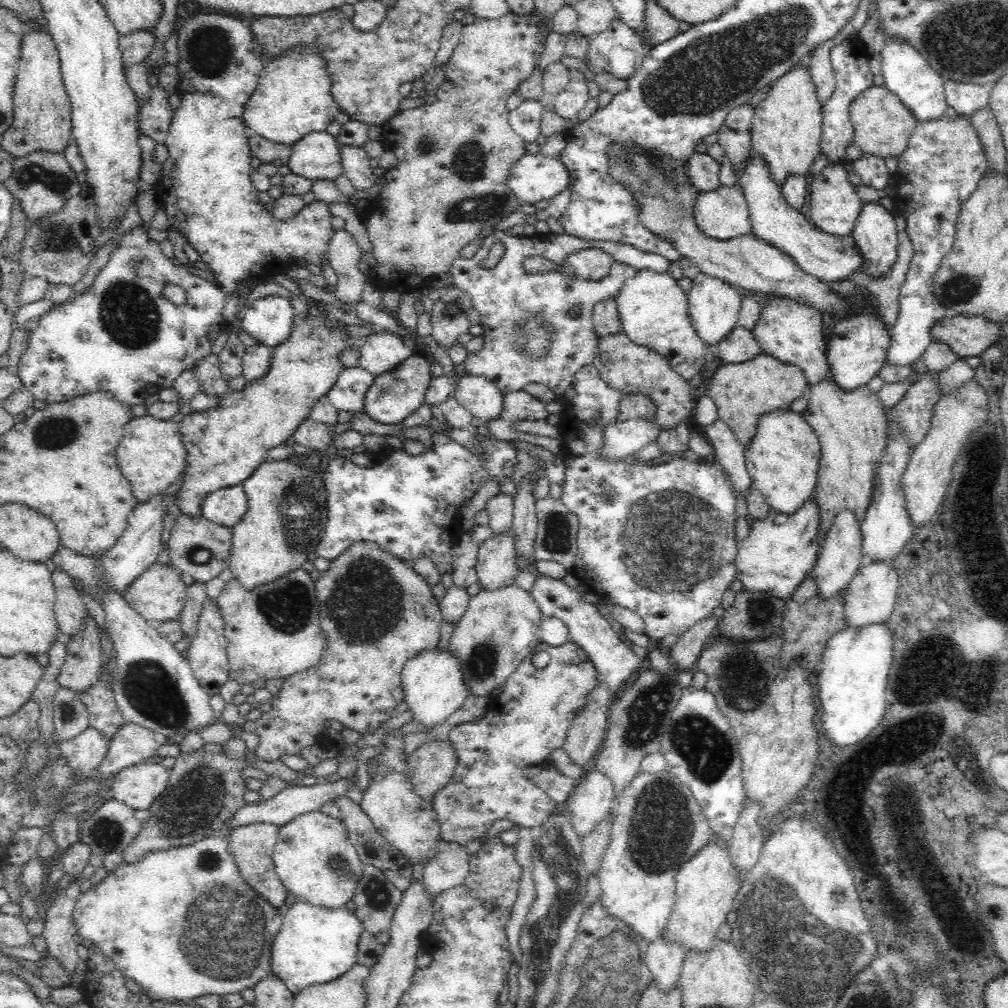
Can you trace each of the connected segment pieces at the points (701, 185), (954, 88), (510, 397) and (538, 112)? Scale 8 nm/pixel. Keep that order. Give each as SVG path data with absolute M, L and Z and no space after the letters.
M694 153L689 160L688 178L692 186L701 193L716 190L718 181L719 163L708 153Z
M943 81L945 101L959 115L968 117L978 110L989 106L989 87L977 84L964 84Z
M523 390L512 392L504 397L503 406L503 414L511 420L546 420L548 416L545 404Z
M523 101L516 110L509 113L509 123L512 131L527 144L535 142L541 135L543 106L539 101Z

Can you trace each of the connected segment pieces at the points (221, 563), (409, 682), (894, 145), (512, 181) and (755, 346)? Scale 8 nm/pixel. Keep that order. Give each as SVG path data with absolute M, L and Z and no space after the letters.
M178 514L169 538L169 557L172 566L180 573L190 574L193 580L205 583L228 569L232 550L232 531L228 527L212 523L204 517L190 518Z
M436 647L421 651L403 666L400 682L403 687L403 702L411 712L411 721L426 730L444 724L446 719L462 706L470 692L458 657L450 649L446 653L439 653Z
M870 86L860 93L849 106L849 121L854 129L853 145L884 160L898 158L905 151L917 125L911 111L884 86Z
M524 154L511 166L507 187L520 204L535 205L558 196L568 181L569 172L562 161L540 154Z
M736 326L718 346L719 362L723 365L746 363L761 354L759 343L752 331L746 327Z

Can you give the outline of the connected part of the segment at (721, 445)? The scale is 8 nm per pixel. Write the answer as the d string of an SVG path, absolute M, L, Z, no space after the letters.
M717 420L704 428L703 434L712 445L711 458L721 466L730 489L735 495L746 499L753 483L746 466L745 447L736 440L729 426L722 421Z

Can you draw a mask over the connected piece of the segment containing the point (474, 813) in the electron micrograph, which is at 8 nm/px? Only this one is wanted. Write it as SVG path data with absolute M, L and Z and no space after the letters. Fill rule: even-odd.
M567 640L560 646L550 646L544 642L538 642L531 647L530 653L523 656L523 661L520 663L520 666L517 666L516 672L513 672L503 685L504 692L498 696L498 706L496 706L496 712L498 712L498 714L496 714L496 718L498 718L500 722L490 722L484 730L480 730L480 732L476 730L476 734L472 734L476 724L459 724L451 728L449 737L451 738L452 746L454 747L457 756L456 766L453 770L452 778L450 778L447 784L444 785L438 792L436 792L430 800L433 810L437 815L439 838L441 841L445 841L446 843L458 843L460 846L465 848L468 842L472 842L474 840L476 841L477 839L481 840L489 832L489 828L499 821L511 821L516 826L520 826L520 828L526 827L532 829L534 832L536 831L540 824L548 818L548 814L550 814L550 812L555 810L558 806L544 791L540 790L537 786L534 786L529 779L524 776L522 768L530 765L542 766L547 764L547 762L550 761L550 752L561 748L562 742L564 742L564 737L566 736L566 731L568 730L569 722L572 720L574 713L583 704L586 704L586 693L595 685L595 682L597 681L595 680L596 674L597 672L595 671L595 666L591 663L591 659L589 659L588 655L572 640ZM536 652L548 652L550 655L550 661L546 667L539 669L532 663L532 654Z

